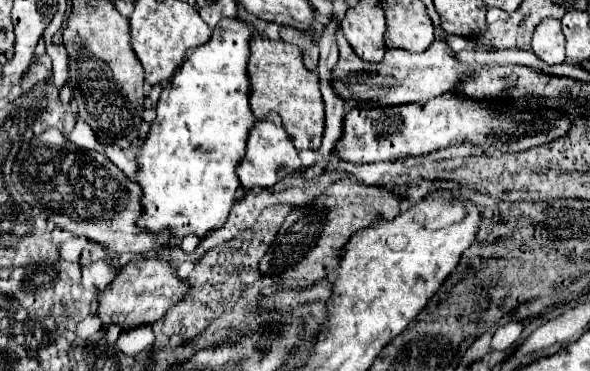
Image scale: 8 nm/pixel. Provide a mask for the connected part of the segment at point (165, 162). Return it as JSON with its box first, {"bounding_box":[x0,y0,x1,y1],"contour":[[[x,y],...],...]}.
{"bounding_box":[134,18,256,248],"contour":[[[236,18],[222,20],[206,44],[186,52],[182,66],[170,80],[170,88],[164,88],[160,94],[156,120],[150,124],[150,130],[138,150],[138,174],[134,182],[142,190],[142,214],[136,224],[148,232],[168,230],[172,238],[166,244],[168,248],[178,248],[182,238],[188,234],[204,238],[206,232],[222,228],[234,204],[234,194],[240,186],[236,164],[246,152],[246,136],[250,132],[250,124],[256,120],[248,104],[250,80],[246,76],[246,64],[250,56],[248,40],[252,30],[254,26],[248,22]]]}

